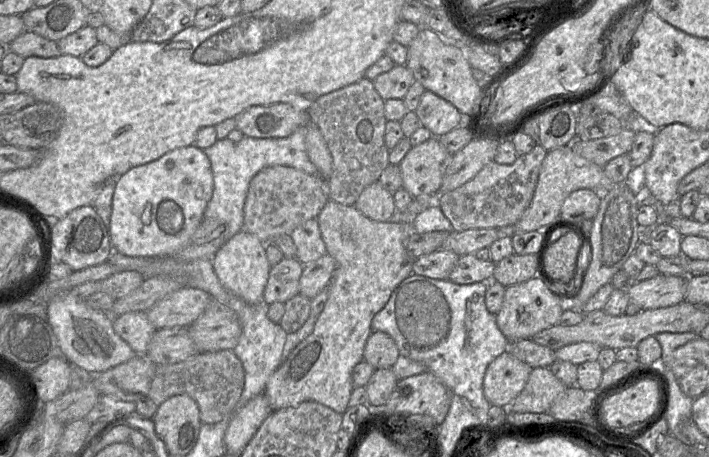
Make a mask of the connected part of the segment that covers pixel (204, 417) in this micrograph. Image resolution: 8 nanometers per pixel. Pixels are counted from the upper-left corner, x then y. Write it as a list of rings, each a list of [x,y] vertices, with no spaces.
[[[220,350],[197,353],[174,364],[157,365],[147,396],[159,406],[174,395],[186,394],[197,403],[201,423],[213,424],[231,417],[238,407],[243,388],[242,362],[232,350]]]

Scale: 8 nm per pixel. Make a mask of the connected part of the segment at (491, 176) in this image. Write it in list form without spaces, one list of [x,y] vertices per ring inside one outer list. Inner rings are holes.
[[[537,143],[529,153],[518,156],[512,164],[492,161],[462,186],[439,194],[439,207],[454,231],[512,227],[532,201],[541,165],[547,153],[548,151]]]

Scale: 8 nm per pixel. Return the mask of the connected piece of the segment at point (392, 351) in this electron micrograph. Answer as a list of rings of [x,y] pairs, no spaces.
[[[372,332],[365,349],[364,360],[375,369],[391,368],[400,356],[393,338],[385,332]]]

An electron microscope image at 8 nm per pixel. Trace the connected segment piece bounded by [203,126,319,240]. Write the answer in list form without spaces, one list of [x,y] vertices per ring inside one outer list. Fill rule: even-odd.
[[[306,126],[299,127],[285,138],[243,137],[239,142],[227,138],[217,140],[203,152],[210,161],[213,172],[213,194],[204,212],[204,218],[221,222],[226,229],[226,240],[243,230],[244,204],[251,179],[270,166],[287,166],[309,175],[318,175],[317,167],[310,161],[306,150]]]

